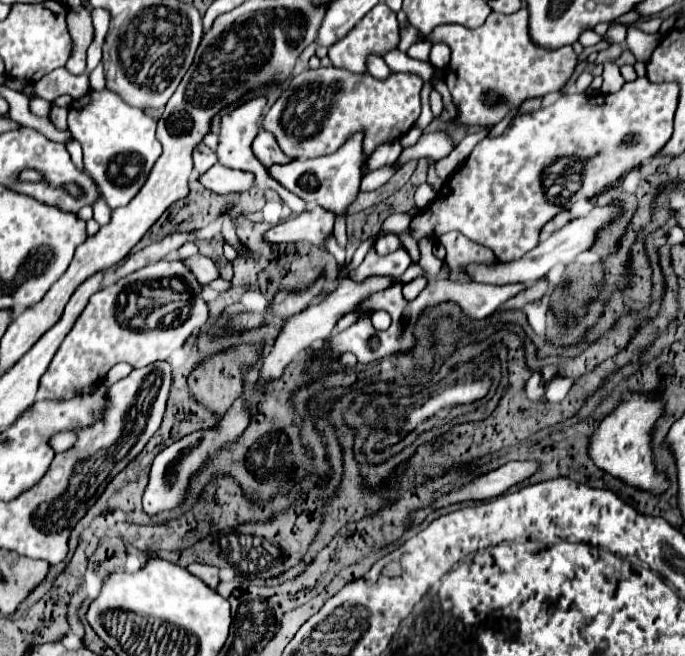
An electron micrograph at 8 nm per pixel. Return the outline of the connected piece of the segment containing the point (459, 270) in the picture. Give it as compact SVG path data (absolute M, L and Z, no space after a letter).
M458 231L442 235L438 243L446 247L446 261L452 269L452 279L456 283L472 283L472 277L466 273L466 267L472 263L498 263L496 255L490 249L470 241Z

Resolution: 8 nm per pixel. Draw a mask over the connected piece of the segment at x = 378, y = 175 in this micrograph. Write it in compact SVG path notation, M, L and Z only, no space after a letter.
M388 165L388 167L382 167L382 169L378 169L378 171L372 171L372 173L364 175L360 191L374 191L374 189L382 187L382 185L392 177L394 171L396 171L394 165Z

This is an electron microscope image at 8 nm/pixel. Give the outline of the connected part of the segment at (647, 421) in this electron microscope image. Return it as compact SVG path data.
M626 393L622 403L614 413L610 413L590 441L590 457L594 463L612 473L614 477L620 477L624 483L630 483L632 487L662 493L668 485L664 475L654 473L652 463L652 451L650 451L650 431L654 427L656 417L660 415L660 403L654 399L648 399L646 395L638 393Z

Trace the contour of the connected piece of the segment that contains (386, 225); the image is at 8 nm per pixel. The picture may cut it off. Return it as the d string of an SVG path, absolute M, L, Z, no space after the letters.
M406 213L392 214L382 223L379 238L392 232L400 232L408 227L411 217Z

